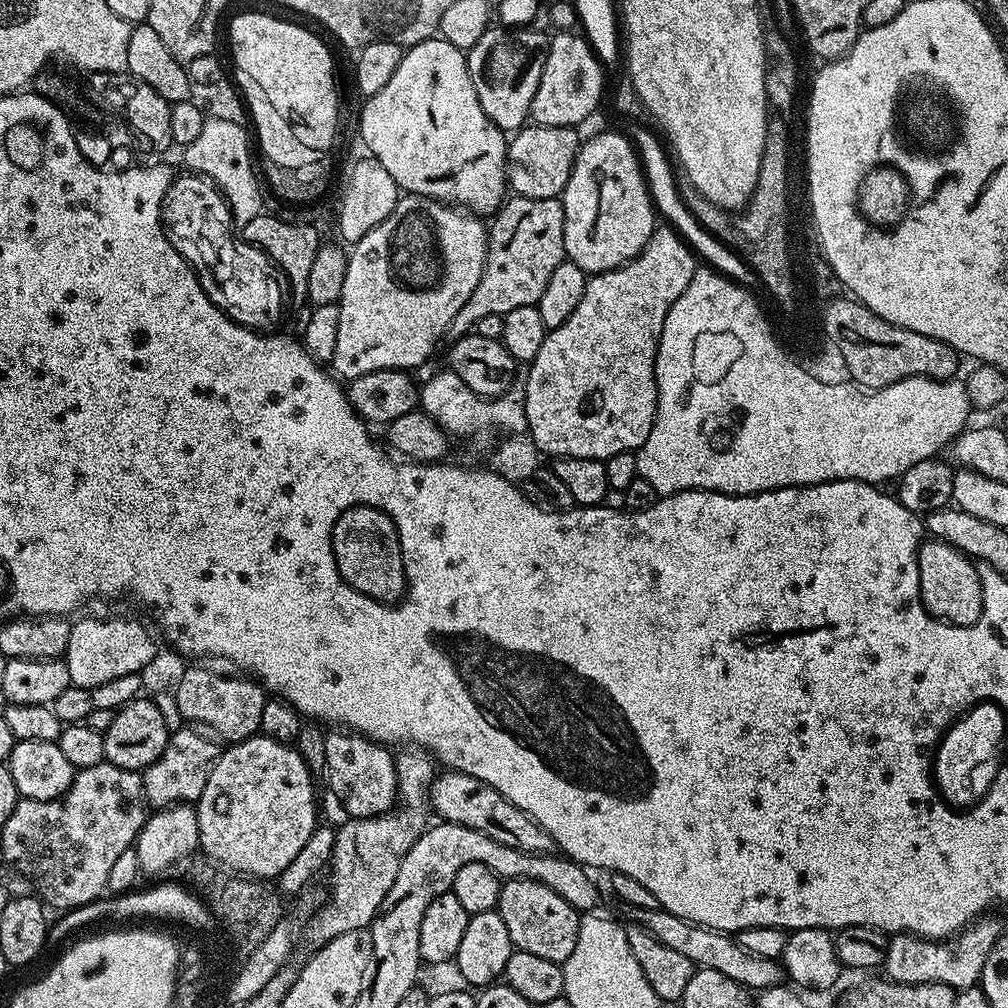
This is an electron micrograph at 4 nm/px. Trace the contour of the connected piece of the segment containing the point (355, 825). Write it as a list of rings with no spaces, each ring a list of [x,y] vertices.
[[[415,746],[397,751],[394,757],[399,792],[395,811],[381,816],[348,818],[344,825],[336,828],[330,861],[332,900],[326,901],[308,924],[308,940],[312,946],[328,944],[350,930],[371,925],[386,894],[390,894],[390,886],[394,886],[402,858],[406,858],[410,846],[414,846],[425,828],[429,827],[428,790],[438,775],[437,761],[425,749]]]

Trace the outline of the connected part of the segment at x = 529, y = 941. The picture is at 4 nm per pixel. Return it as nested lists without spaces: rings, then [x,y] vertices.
[[[505,880],[500,890],[498,911],[519,951],[538,954],[538,958],[550,958],[550,962],[559,965],[570,958],[574,942],[578,942],[581,913],[572,908],[570,902],[554,894],[554,890],[536,880]]]

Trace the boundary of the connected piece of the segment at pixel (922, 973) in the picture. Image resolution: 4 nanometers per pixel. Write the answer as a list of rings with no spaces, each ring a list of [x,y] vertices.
[[[981,919],[971,930],[965,930],[943,942],[933,943],[929,952],[889,951],[886,956],[886,968],[889,968],[887,979],[899,984],[945,984],[957,990],[977,987],[986,966],[986,958],[990,958],[990,950],[1006,932],[1002,921],[988,919]]]

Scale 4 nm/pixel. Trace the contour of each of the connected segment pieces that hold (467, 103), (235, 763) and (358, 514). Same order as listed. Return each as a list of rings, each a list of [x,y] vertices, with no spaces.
[[[439,38],[423,40],[421,44],[411,45],[405,51],[402,62],[398,62],[398,70],[394,70],[390,82],[386,82],[386,86],[382,86],[382,90],[378,90],[378,94],[367,97],[363,103],[364,109],[360,112],[360,136],[364,139],[365,146],[372,151],[369,152],[371,159],[382,162],[382,166],[386,166],[386,171],[390,173],[390,178],[394,178],[397,188],[413,196],[431,196],[433,200],[443,200],[445,204],[459,206],[477,214],[495,213],[504,203],[508,188],[508,140],[505,133],[501,132],[500,127],[494,122],[490,122],[490,118],[486,118],[486,114],[478,102],[474,82],[470,78],[468,57],[461,49],[450,46],[450,42]]]
[[[263,734],[243,740],[241,744],[225,747],[216,759],[216,765],[210,770],[206,790],[202,790],[200,799],[195,801],[198,818],[200,848],[205,857],[211,858],[217,865],[237,868],[237,873],[252,878],[276,878],[294,858],[298,850],[306,846],[306,838],[318,827],[316,820],[316,788],[312,785],[314,775],[307,768],[299,749],[292,744],[284,744]]]
[[[364,505],[347,508],[332,527],[331,546],[339,576],[359,593],[366,594],[380,603],[397,603],[407,591],[399,528],[386,513]]]

